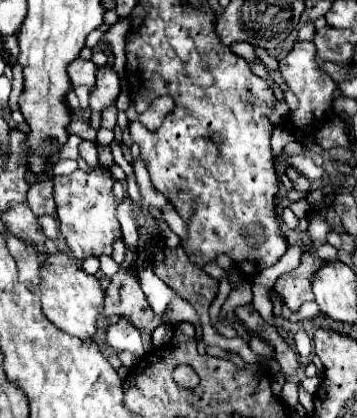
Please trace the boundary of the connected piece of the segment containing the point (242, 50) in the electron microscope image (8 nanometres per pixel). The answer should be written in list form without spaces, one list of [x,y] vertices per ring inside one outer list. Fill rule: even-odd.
[[[233,43],[231,46],[231,50],[235,55],[239,55],[239,57],[243,57],[245,61],[249,61],[249,63],[261,63],[257,57],[255,57],[255,51],[253,51],[253,47],[251,45],[247,45],[247,43]]]

